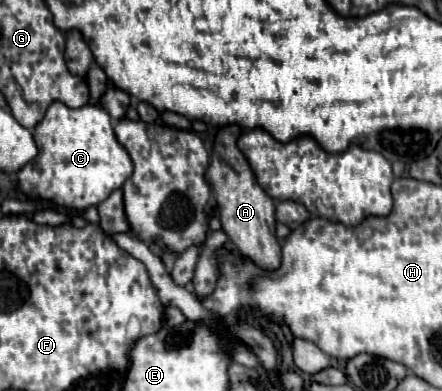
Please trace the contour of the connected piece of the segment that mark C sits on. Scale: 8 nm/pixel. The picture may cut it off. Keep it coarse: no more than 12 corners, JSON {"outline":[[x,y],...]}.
{"outline":[[50,104],[24,194],[82,212],[132,176],[108,112]]}

